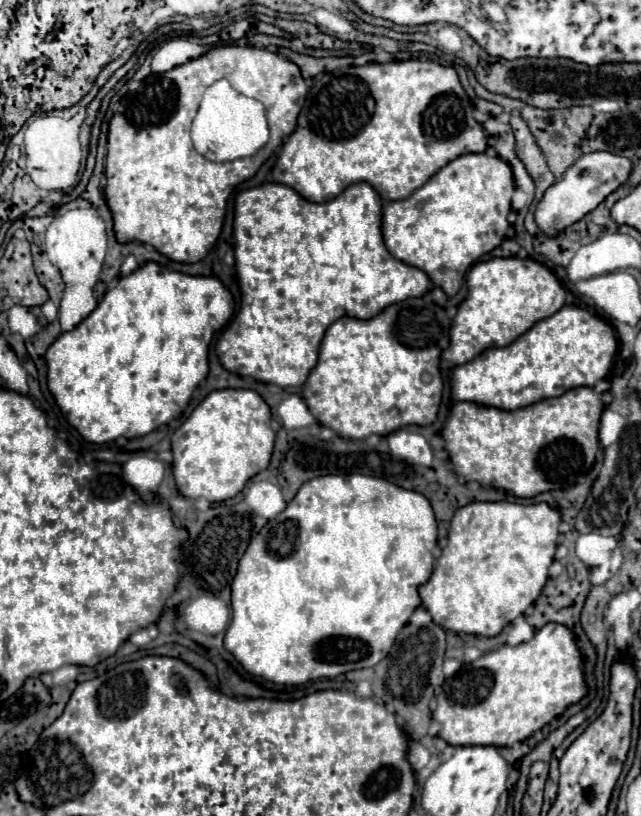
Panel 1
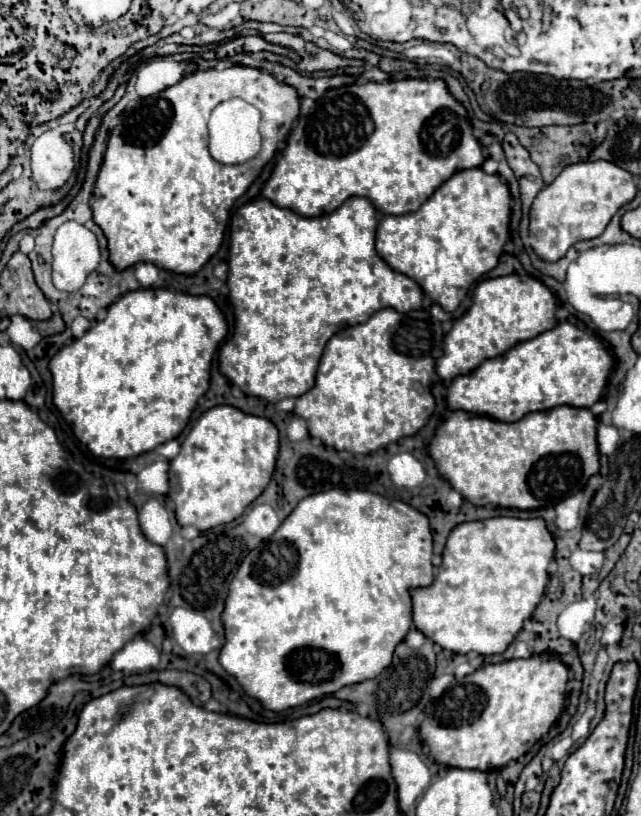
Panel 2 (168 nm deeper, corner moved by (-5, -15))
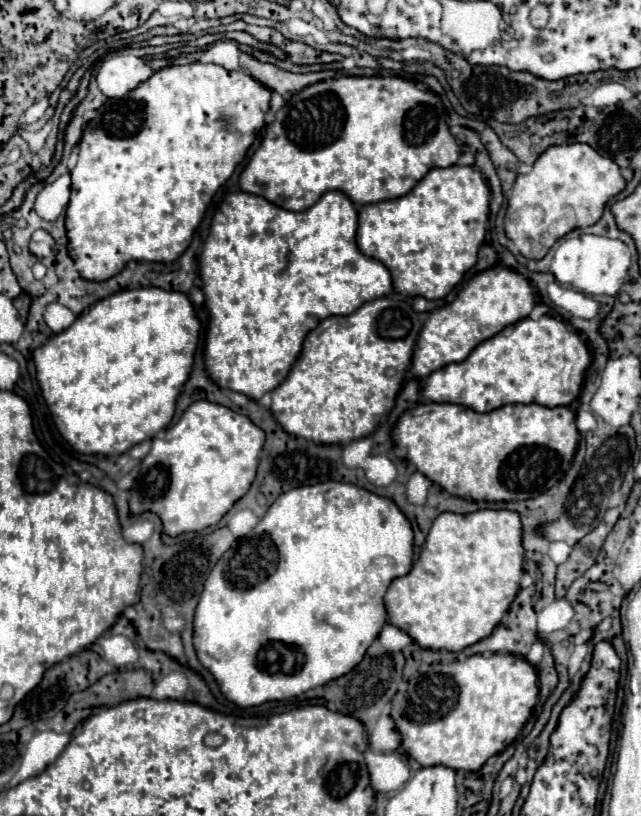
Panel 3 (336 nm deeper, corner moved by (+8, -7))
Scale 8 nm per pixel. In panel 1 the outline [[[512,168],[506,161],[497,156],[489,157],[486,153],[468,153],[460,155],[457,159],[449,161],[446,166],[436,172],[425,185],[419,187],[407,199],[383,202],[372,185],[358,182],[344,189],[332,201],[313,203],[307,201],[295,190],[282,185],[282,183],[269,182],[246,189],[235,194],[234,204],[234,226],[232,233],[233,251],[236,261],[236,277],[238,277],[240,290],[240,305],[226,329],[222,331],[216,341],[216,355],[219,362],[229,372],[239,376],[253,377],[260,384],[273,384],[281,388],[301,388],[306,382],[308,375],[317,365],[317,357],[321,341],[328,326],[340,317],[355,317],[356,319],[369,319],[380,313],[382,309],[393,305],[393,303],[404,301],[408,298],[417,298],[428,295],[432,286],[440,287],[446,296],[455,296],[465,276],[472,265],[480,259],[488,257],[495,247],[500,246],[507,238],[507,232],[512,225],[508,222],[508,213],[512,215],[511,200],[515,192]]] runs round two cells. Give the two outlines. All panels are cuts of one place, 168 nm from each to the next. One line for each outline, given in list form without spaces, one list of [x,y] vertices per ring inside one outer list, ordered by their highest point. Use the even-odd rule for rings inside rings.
[[[484,152],[460,155],[457,159],[449,161],[444,168],[438,170],[436,174],[425,183],[425,185],[419,187],[418,190],[415,191],[415,193],[412,193],[407,199],[384,203],[382,208],[381,232],[386,250],[399,261],[403,261],[403,263],[406,263],[407,265],[412,265],[412,267],[417,267],[418,269],[421,269],[421,271],[424,271],[424,273],[428,275],[432,286],[440,287],[446,296],[455,296],[459,289],[461,289],[463,282],[465,282],[465,276],[467,276],[467,272],[471,269],[472,265],[475,265],[480,259],[488,257],[490,252],[492,252],[495,247],[500,246],[503,240],[507,238],[507,232],[512,225],[511,219],[508,222],[508,213],[510,213],[510,215],[513,213],[510,205],[513,193],[515,192],[514,190],[515,183],[513,181],[512,168],[506,161],[503,161],[502,158],[497,156],[489,157],[489,155]]]
[[[266,182],[259,187],[237,192],[232,203],[234,204],[234,233],[232,233],[234,246],[232,250],[234,251],[234,257],[236,257],[236,277],[238,277],[239,283],[240,305],[239,309],[236,309],[230,324],[226,326],[226,329],[222,331],[216,341],[216,355],[223,367],[236,375],[253,377],[260,384],[273,384],[273,386],[281,388],[301,388],[312,369],[317,365],[321,341],[326,329],[334,321],[344,316],[363,320],[372,318],[380,313],[382,309],[388,307],[388,305],[393,305],[393,303],[404,301],[408,298],[428,295],[432,287],[431,281],[424,271],[399,261],[386,250],[381,232],[384,202],[378,196],[374,187],[368,183],[358,182],[352,184],[347,189],[344,189],[338,197],[332,198],[332,201],[313,203],[313,201],[304,199],[288,185]]]

